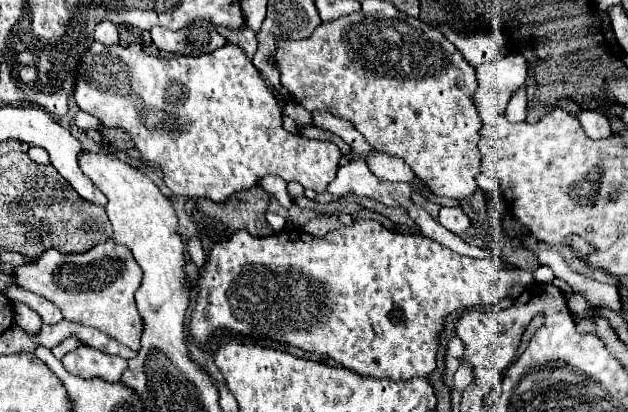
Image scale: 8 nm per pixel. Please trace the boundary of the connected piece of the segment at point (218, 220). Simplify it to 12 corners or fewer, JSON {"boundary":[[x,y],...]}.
{"boundary":[[252,187],[232,201],[188,199],[200,233],[224,241],[246,229],[272,235],[268,193]]}

